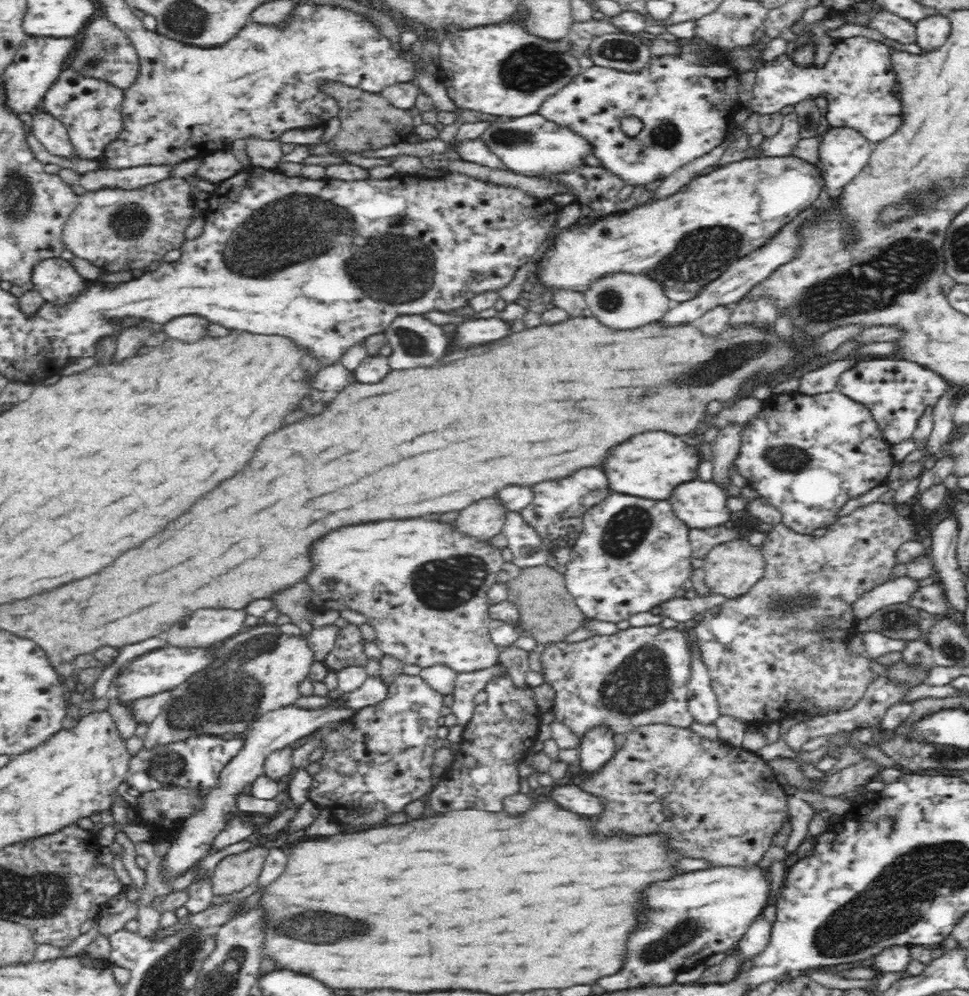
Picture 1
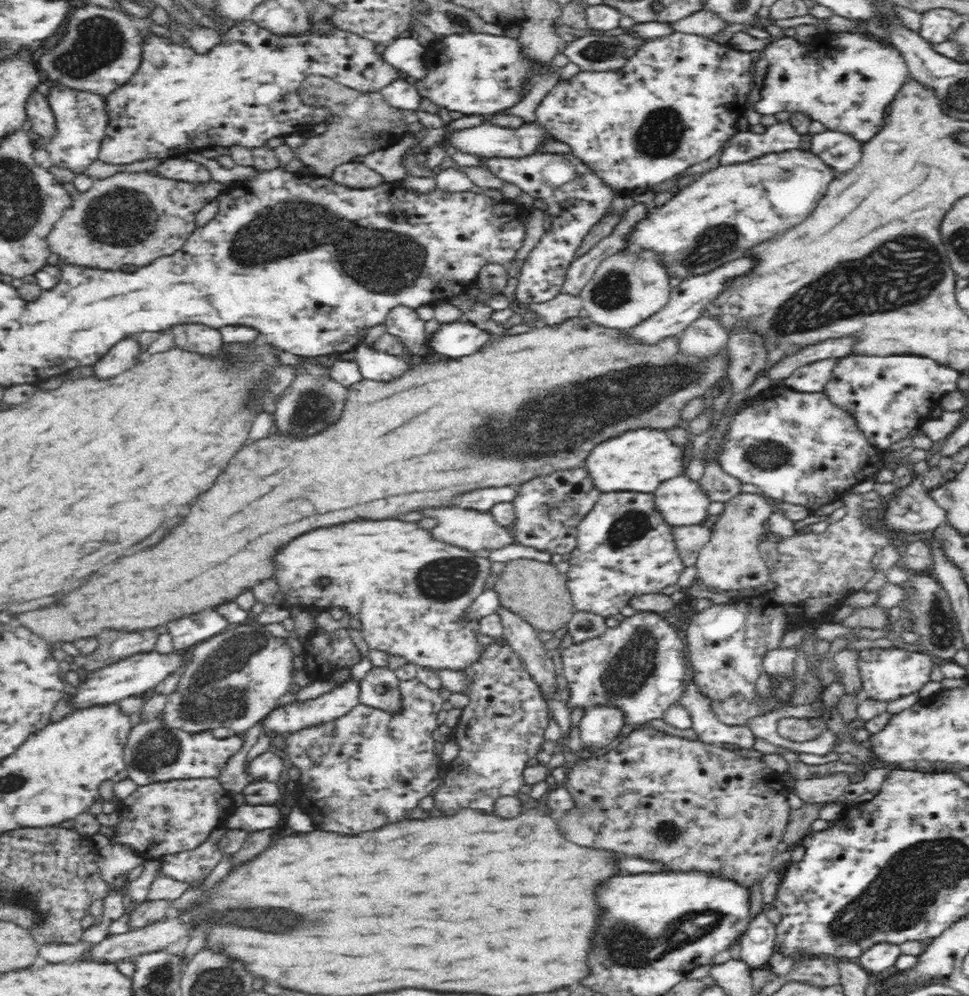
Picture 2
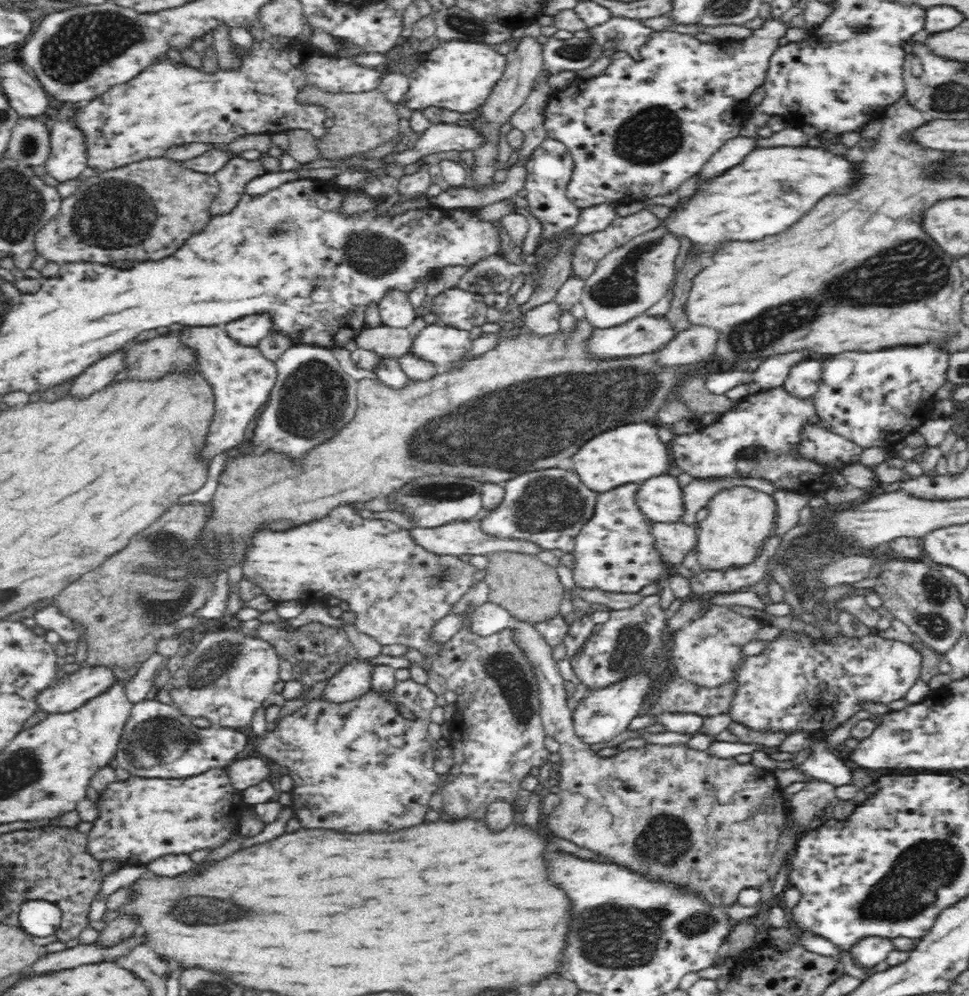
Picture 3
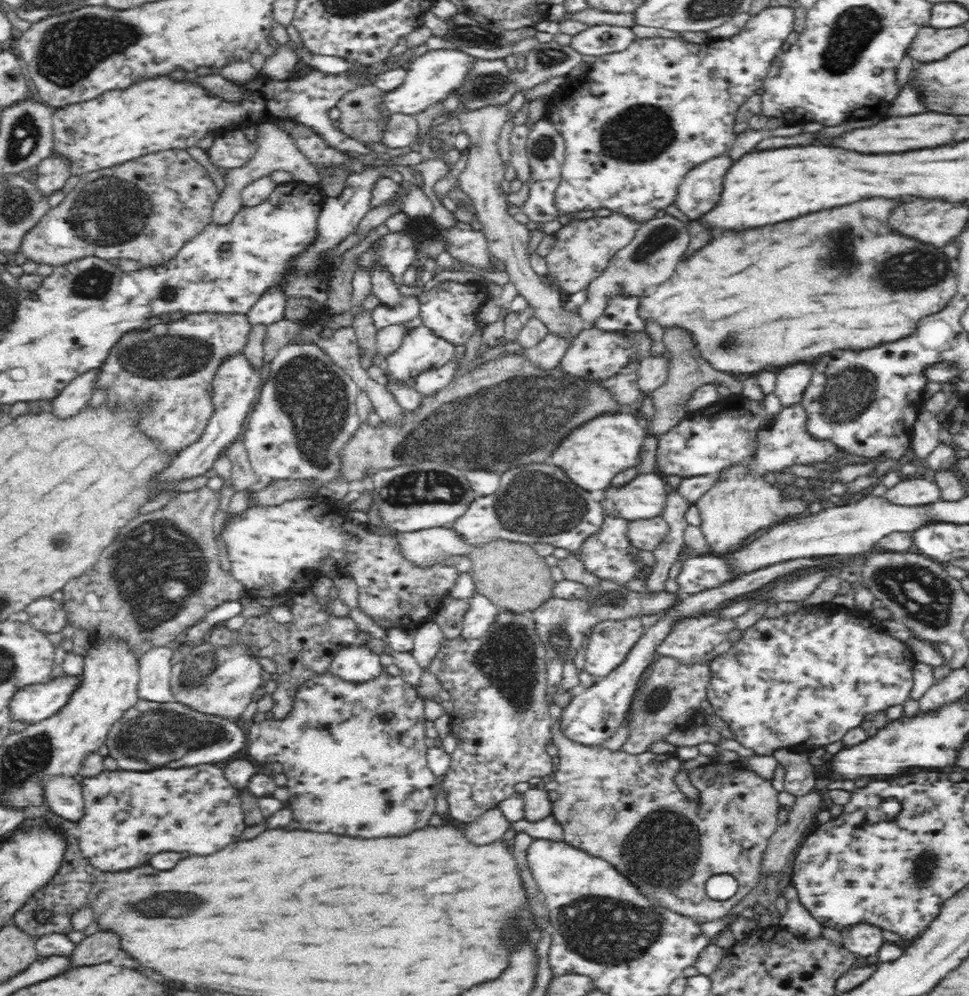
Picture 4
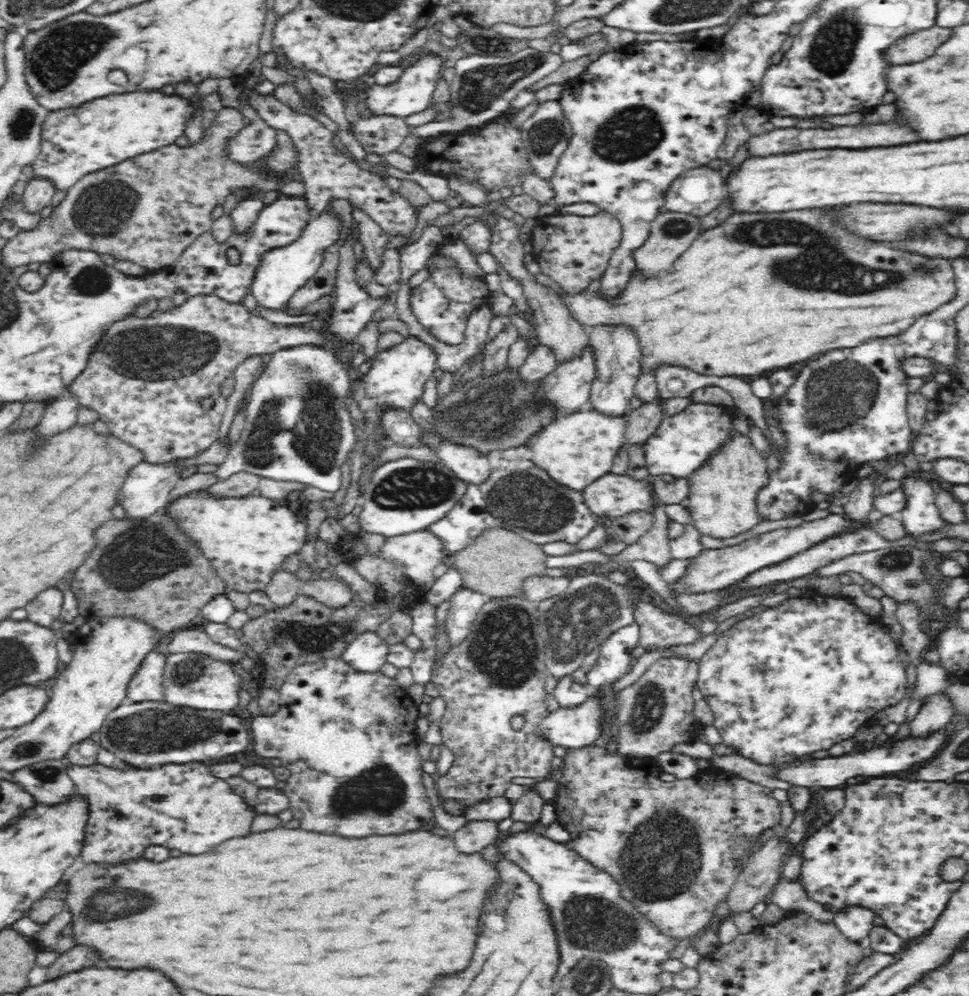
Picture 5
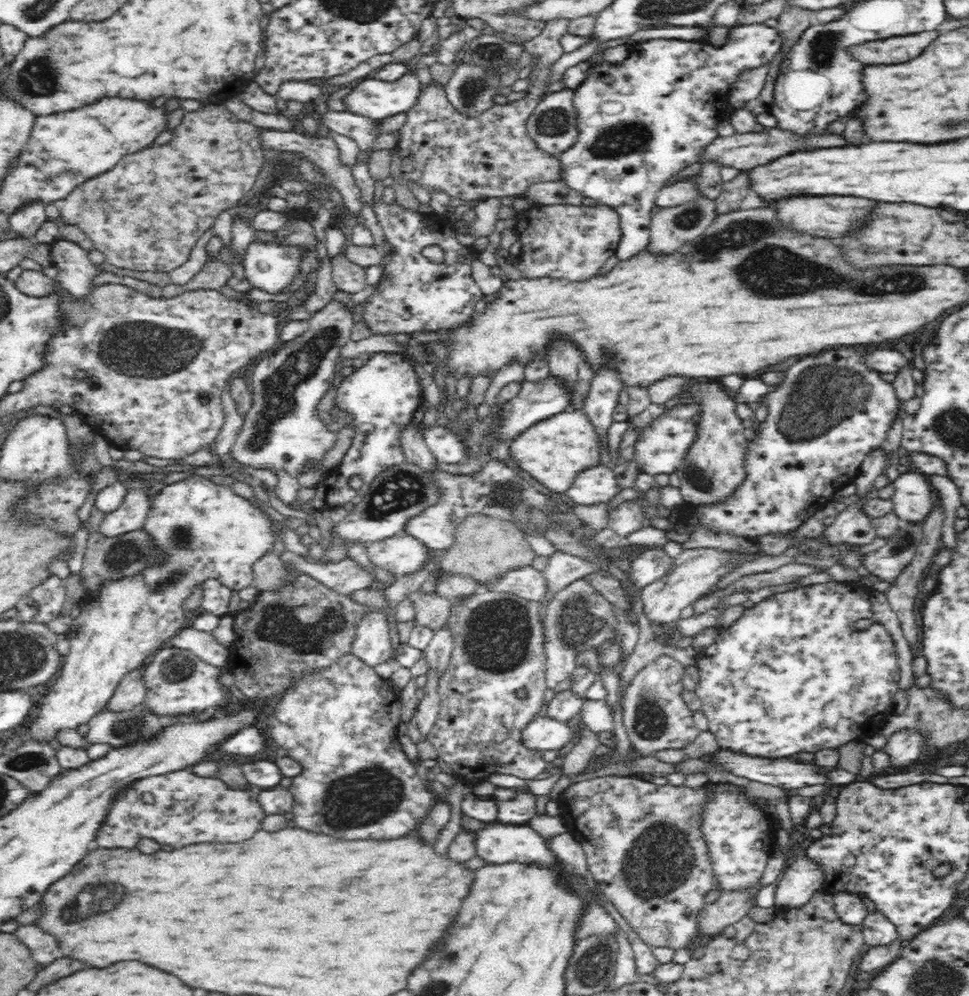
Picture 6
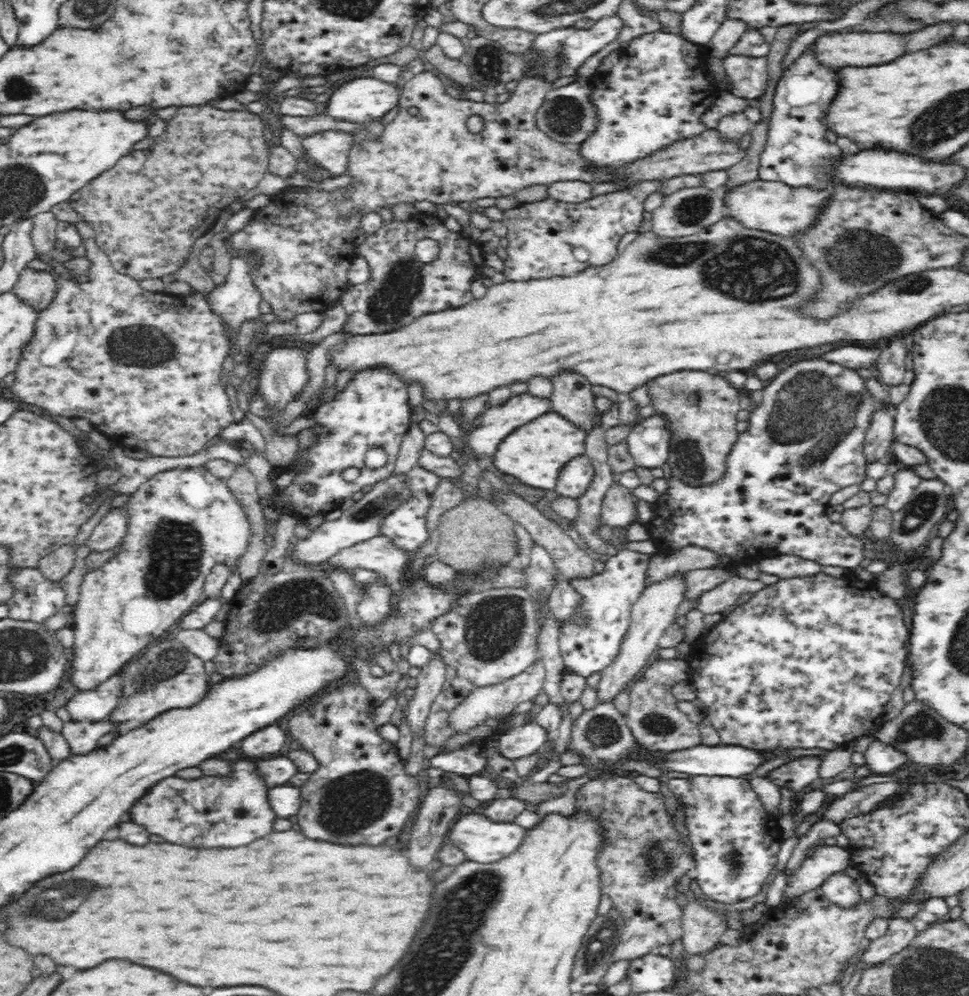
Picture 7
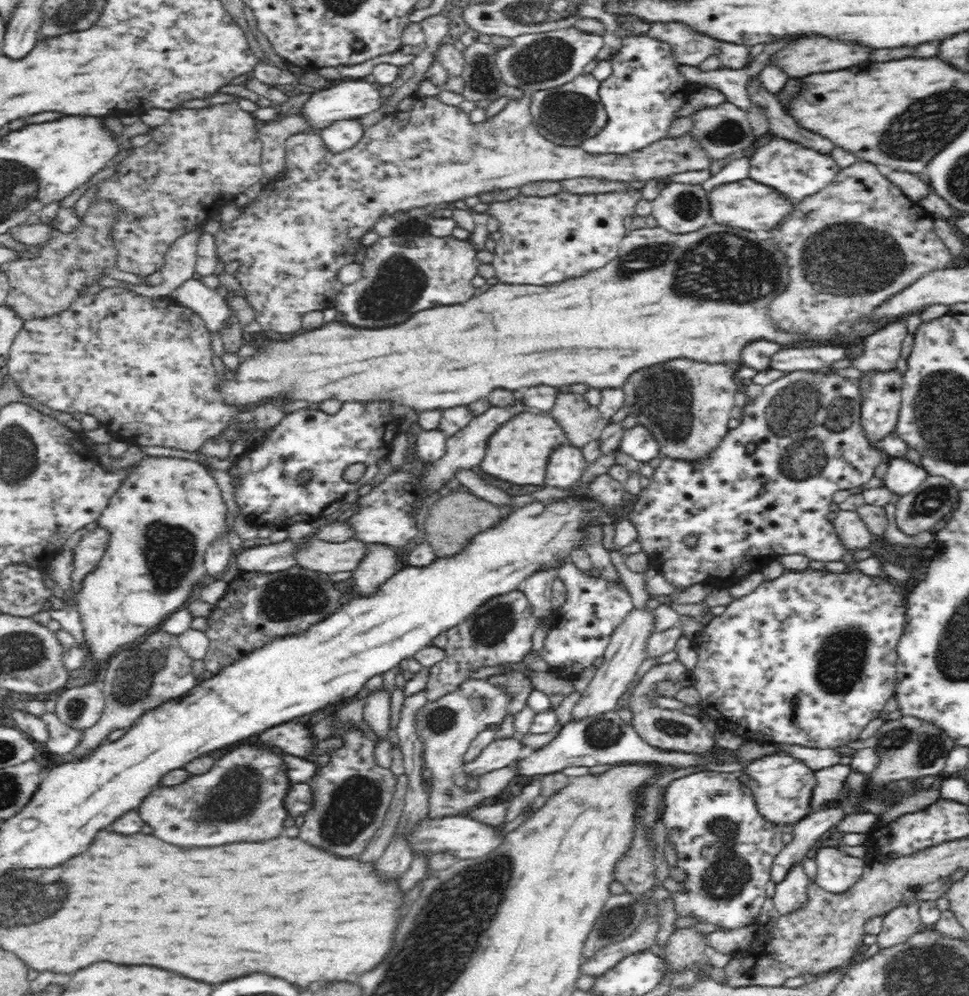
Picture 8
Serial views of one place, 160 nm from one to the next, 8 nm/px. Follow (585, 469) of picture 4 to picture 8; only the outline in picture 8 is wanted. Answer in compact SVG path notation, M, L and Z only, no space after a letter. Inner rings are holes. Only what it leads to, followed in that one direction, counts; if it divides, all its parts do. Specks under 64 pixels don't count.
M524 414L520 420L508 424L508 428L500 428L492 438L488 448L488 456L480 464L482 470L502 478L506 482L514 482L518 486L542 486L545 484L548 460L554 450L570 444L564 427L549 414Z

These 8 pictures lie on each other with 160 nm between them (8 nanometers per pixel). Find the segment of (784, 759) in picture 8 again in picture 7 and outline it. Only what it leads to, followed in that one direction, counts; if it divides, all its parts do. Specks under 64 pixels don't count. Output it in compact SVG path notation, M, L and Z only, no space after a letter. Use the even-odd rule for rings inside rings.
M806 756L772 770L766 777L778 788L786 785L786 787L792 787L794 792L800 792L800 790L819 779L822 763L820 756Z

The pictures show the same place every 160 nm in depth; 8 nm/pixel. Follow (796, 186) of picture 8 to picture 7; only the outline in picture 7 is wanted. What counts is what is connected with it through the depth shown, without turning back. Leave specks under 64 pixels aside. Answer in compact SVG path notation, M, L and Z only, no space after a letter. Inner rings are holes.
M808 46L806 50L803 50L802 56L796 58L784 70L784 76L779 78L773 94L773 107L768 121L767 142L763 152L760 154L760 166L758 168L760 179L780 181L792 186L832 189L831 180L826 181L826 179L822 179L829 178L829 170L824 170L824 174L820 176L820 174L816 174L816 170L820 172L820 166L812 166L812 162L820 164L820 160L824 160L828 156L836 156L836 152L840 152L838 146L826 138L826 132L828 132L828 122L826 122L828 110L830 110L832 102L838 98L840 86L842 86L840 78L838 78L838 72L840 72L840 68L826 68L826 66L822 66L818 62L818 58L816 58L816 52L814 52L812 46Z

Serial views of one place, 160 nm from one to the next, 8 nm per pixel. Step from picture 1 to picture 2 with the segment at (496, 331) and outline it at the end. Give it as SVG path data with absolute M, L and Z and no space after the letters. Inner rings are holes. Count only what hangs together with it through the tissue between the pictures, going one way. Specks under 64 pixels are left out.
M457 320L452 323L444 323L432 334L435 336L433 339L432 351L450 358L460 358L460 356L468 356L478 352L484 344L490 342L492 333L486 332L479 328L476 323L468 320Z

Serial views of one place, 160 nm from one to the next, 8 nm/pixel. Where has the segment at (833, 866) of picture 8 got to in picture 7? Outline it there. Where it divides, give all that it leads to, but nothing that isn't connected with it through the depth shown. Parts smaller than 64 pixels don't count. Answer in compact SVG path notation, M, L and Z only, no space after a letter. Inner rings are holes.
M845 871L830 876L820 890L830 902L842 908L854 908L860 904L861 896L858 883L848 876Z

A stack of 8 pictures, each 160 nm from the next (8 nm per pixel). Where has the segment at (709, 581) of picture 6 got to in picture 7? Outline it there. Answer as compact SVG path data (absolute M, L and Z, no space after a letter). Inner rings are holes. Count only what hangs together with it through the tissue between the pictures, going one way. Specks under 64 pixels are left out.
M678 572L678 574L670 576L670 578L653 582L644 589L644 592L642 592L632 608L632 622L630 622L628 634L622 640L618 658L614 660L612 666L608 666L601 673L602 681L598 691L596 691L601 704L602 702L613 702L620 690L626 684L632 683L634 675L645 668L648 657L659 648L659 639L674 623L678 606L686 600L686 594L688 594L688 584L686 584L686 576L682 572Z

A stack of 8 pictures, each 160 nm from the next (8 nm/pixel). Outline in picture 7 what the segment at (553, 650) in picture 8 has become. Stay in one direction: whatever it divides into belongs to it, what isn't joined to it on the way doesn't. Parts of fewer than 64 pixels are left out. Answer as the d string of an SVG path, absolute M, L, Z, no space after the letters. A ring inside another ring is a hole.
M624 546L624 550L611 556L606 561L605 570L590 580L570 580L570 583L582 594L582 622L571 624L566 622L560 628L560 652L566 668L580 676L601 674L614 664L620 654L620 646L624 636L628 634L632 622L632 608L639 596L644 592L648 570L654 554L635 552Z

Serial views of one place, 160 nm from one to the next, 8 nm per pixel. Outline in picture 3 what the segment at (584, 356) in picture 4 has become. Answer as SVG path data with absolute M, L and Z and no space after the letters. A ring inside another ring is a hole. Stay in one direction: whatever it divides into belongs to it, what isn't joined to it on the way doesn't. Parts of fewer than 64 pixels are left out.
M643 314L637 316L634 320L622 326L614 328L598 328L594 330L595 334L589 341L592 344L592 353L596 352L598 356L608 357L627 357L641 355L644 353L656 353L671 342L676 337L676 329L672 321L666 315Z

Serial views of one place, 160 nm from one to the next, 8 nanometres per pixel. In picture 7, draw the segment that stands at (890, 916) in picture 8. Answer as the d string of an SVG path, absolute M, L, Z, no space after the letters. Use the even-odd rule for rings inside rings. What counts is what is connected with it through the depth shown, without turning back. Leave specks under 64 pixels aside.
M890 917L886 934L882 938L870 941L860 960L866 964L874 965L886 962L904 950L917 934L914 921L907 922L901 918Z

